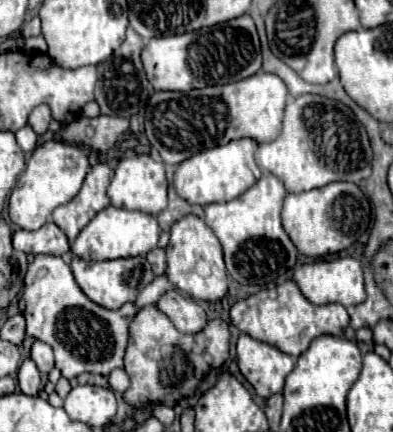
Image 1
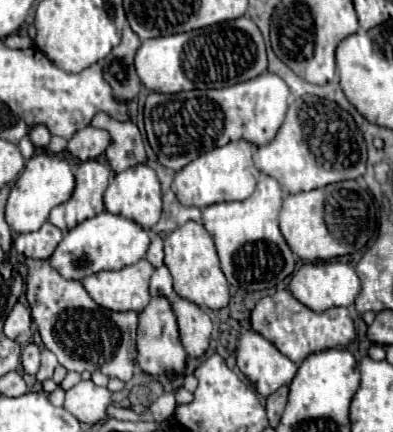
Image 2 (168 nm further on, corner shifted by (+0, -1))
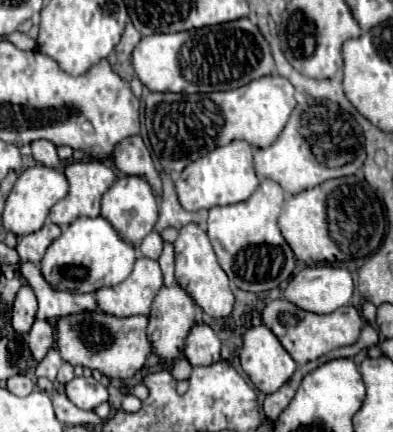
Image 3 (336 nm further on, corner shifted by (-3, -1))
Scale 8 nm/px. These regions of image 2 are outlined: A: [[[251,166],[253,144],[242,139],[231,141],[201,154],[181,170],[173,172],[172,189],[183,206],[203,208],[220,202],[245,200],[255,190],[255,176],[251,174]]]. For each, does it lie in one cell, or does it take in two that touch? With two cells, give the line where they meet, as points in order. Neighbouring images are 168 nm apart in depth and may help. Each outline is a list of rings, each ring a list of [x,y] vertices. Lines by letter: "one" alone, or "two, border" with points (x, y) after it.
A: one

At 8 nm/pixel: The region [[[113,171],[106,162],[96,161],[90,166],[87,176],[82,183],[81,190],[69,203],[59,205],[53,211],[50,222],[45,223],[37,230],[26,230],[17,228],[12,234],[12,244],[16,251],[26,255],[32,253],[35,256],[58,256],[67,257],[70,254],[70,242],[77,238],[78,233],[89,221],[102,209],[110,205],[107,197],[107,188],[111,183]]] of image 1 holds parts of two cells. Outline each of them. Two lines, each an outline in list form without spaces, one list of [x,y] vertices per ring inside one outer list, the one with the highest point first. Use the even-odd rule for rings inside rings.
[[[96,161],[90,166],[81,190],[69,203],[59,205],[53,211],[51,221],[73,242],[78,233],[102,209],[110,205],[107,188],[113,171],[106,162]]]
[[[52,221],[37,230],[15,229],[12,244],[16,251],[26,255],[67,257],[70,254],[68,237]]]

